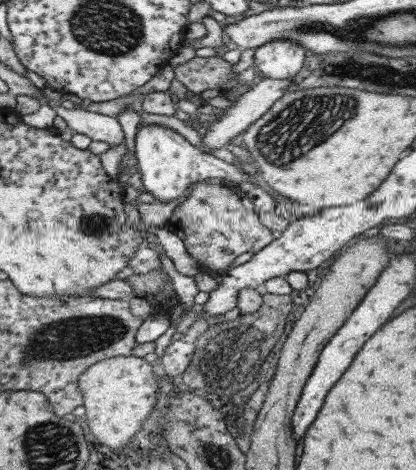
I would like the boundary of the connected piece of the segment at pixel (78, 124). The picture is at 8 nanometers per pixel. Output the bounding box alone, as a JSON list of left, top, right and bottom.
[42,86,123,145]

